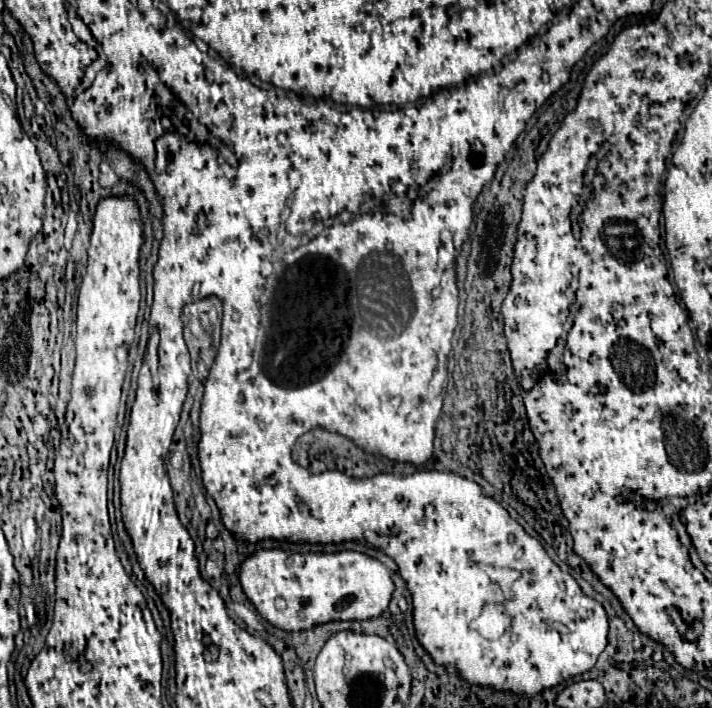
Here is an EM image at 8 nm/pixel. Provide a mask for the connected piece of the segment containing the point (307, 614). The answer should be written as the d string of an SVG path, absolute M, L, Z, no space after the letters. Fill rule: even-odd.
M258 550L240 568L246 598L272 626L286 632L308 630L334 620L378 618L390 604L394 582L388 568L360 552L288 554L284 550Z

